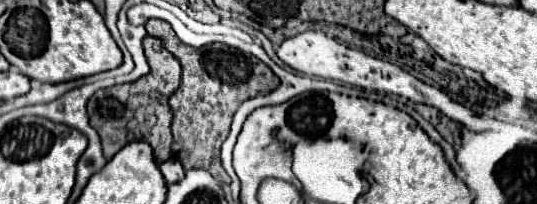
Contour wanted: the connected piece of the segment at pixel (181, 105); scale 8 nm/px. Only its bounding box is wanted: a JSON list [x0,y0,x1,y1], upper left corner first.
[146,20,278,184]

